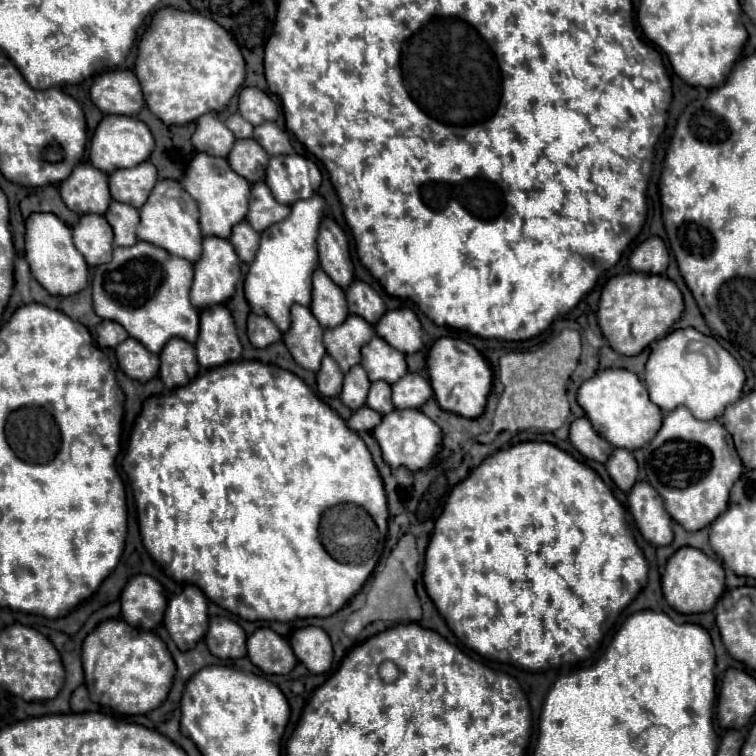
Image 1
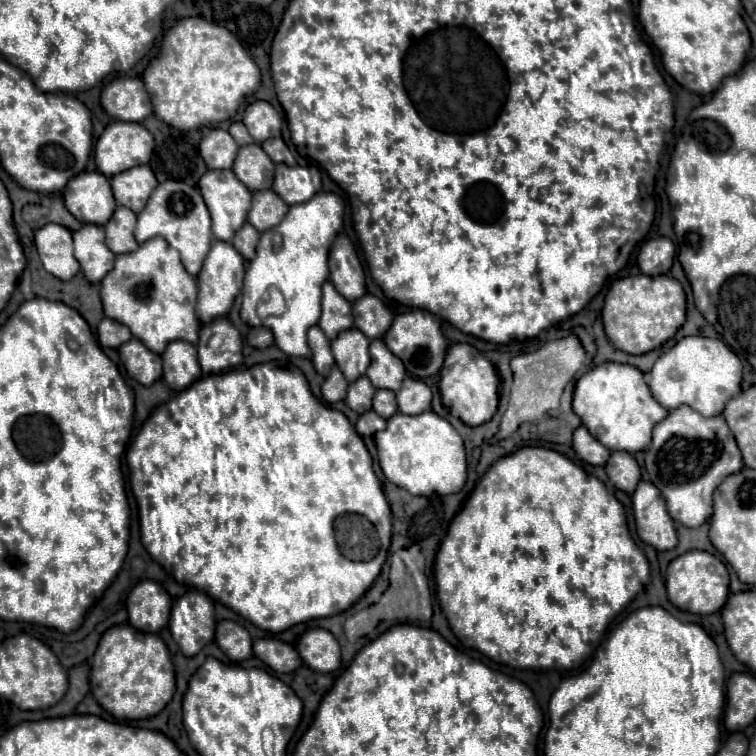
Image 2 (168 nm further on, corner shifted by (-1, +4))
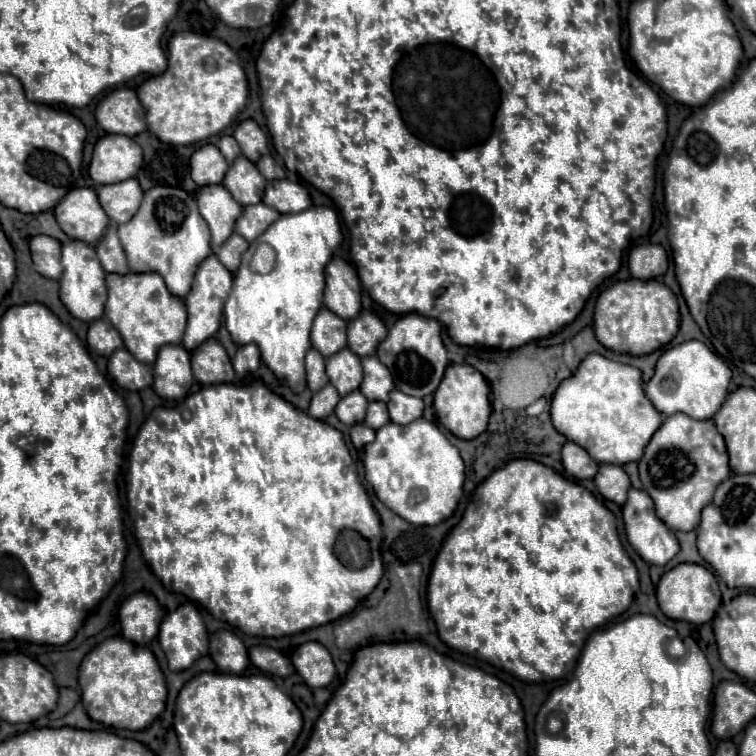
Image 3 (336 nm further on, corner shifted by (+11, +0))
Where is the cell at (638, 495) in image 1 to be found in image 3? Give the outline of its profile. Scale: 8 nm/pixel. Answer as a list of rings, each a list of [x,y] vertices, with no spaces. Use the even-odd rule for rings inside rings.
[[[630,489],[628,491],[628,499],[622,507],[624,513],[624,527],[626,527],[626,537],[630,541],[630,545],[638,551],[638,555],[652,563],[652,565],[666,565],[676,553],[678,553],[678,541],[674,537],[674,533],[656,517],[654,513],[654,503],[648,497],[646,491],[642,489]]]

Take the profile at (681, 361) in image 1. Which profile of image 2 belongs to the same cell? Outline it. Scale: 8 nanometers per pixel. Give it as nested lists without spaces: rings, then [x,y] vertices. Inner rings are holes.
[[[684,337],[666,351],[648,373],[648,387],[660,405],[676,409],[690,405],[706,417],[720,415],[726,401],[740,393],[742,361],[720,341],[708,337]]]

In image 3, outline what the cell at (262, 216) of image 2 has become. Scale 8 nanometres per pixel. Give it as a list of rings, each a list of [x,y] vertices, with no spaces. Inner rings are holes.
[[[264,203],[246,205],[242,209],[242,215],[236,221],[236,233],[240,233],[246,241],[254,241],[278,217],[280,217],[280,213],[276,209],[264,205]]]

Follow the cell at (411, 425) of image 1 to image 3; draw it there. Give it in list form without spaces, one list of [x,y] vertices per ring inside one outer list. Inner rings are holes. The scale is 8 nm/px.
[[[424,417],[408,425],[382,425],[376,439],[364,449],[364,473],[378,499],[414,525],[436,525],[450,517],[464,485],[464,463],[458,449]]]

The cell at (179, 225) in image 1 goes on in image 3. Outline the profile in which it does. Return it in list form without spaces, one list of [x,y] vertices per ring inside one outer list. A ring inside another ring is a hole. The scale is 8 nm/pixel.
[[[156,185],[144,193],[138,213],[124,225],[118,225],[118,237],[132,271],[158,271],[170,293],[184,297],[192,285],[198,263],[210,255],[208,225],[198,213],[196,201],[178,187]]]

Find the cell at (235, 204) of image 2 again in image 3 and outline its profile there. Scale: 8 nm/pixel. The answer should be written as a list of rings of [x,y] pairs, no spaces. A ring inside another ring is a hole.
[[[204,185],[198,189],[198,209],[210,227],[212,247],[220,247],[232,233],[242,205],[224,189],[224,185]]]

